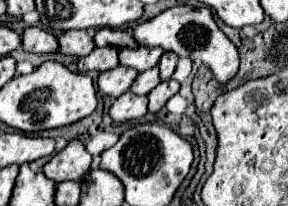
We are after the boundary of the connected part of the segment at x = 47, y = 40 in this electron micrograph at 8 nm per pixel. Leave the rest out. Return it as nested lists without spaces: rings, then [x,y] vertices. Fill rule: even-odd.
[[[27,27],[23,31],[21,43],[23,43],[23,49],[29,53],[47,53],[49,55],[59,49],[55,35],[45,29],[39,29],[39,27]]]

